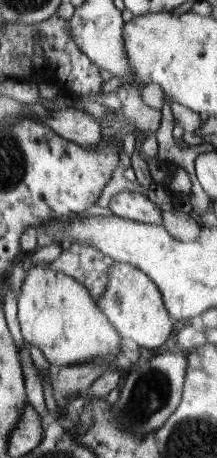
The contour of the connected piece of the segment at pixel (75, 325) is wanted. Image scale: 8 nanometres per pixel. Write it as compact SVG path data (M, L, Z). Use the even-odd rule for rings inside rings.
M45 261L38 265L32 265L29 271L26 271L24 283L22 283L21 293L18 295L18 321L21 334L24 341L32 346L38 347L46 361L53 367L80 365L94 361L94 358L100 357L100 361L106 361L110 365L110 370L120 370L117 366L116 355L121 352L119 333L116 328L108 321L106 314L102 312L89 292L76 281L73 277L66 275L56 269L50 269Z

